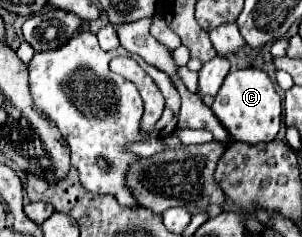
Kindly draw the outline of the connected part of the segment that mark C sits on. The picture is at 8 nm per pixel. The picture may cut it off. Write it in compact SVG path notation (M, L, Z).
M257 68L231 72L219 88L211 110L229 132L233 142L245 142L251 146L259 142L271 142L275 140L281 126L281 98L275 92L271 78Z

